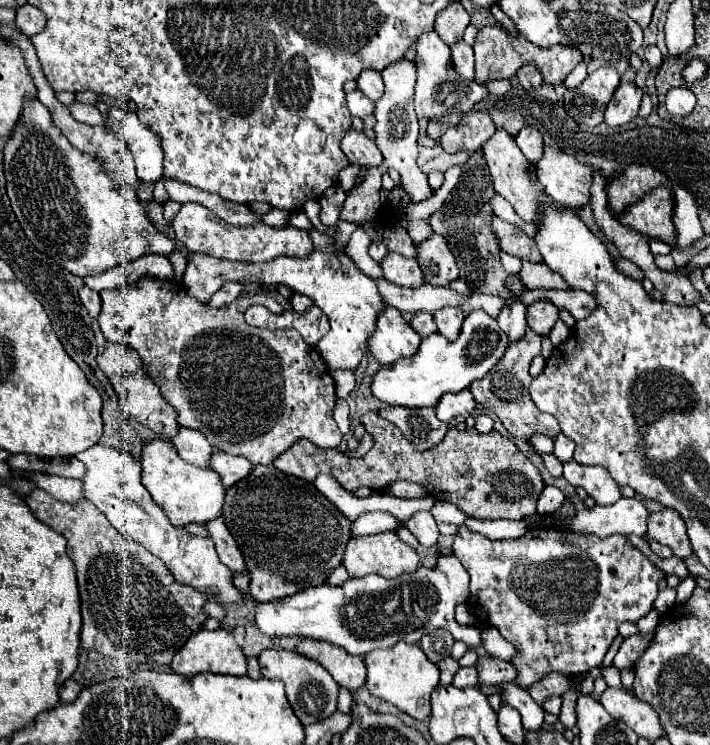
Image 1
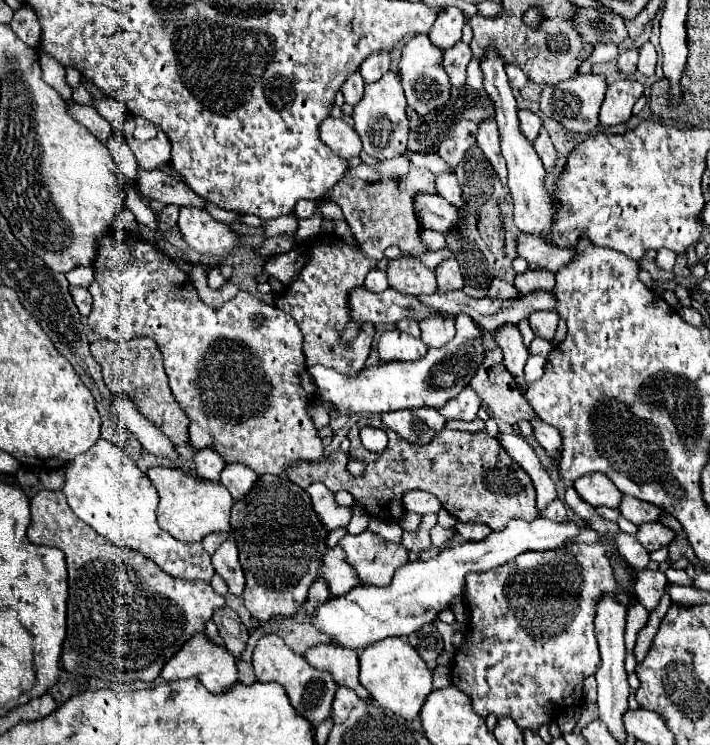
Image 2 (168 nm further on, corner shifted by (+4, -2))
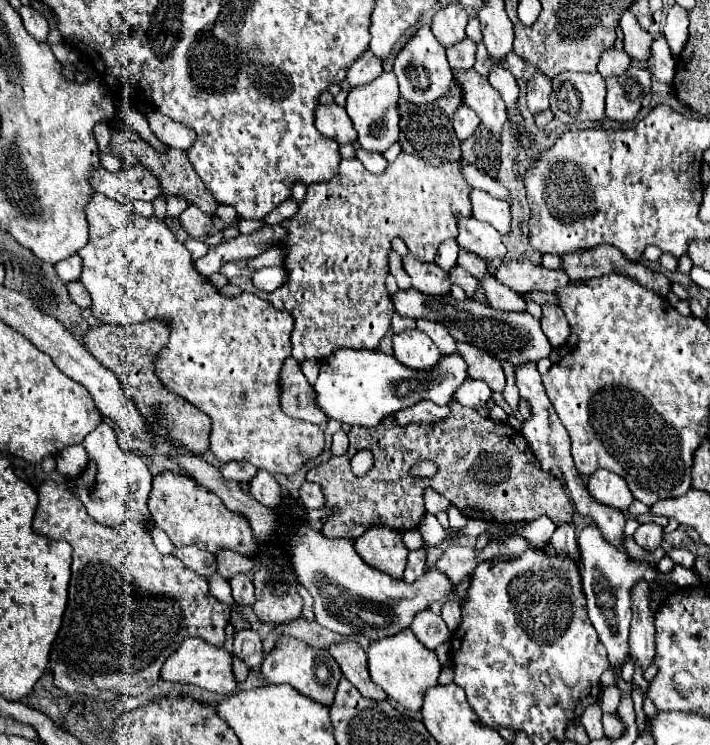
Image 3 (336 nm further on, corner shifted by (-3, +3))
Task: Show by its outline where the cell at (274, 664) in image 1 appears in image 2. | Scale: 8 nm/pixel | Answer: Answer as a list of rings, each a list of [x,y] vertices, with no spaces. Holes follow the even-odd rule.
[[[266,634],[258,640],[258,644],[254,648],[254,656],[252,656],[252,666],[254,666],[258,682],[260,680],[276,680],[280,686],[284,686],[292,706],[304,718],[308,718],[312,726],[330,718],[332,700],[334,700],[334,692],[336,692],[336,682],[332,680],[332,676],[326,670],[318,670],[318,668],[310,666],[308,660],[304,656],[296,654],[290,646],[286,646],[280,636]]]

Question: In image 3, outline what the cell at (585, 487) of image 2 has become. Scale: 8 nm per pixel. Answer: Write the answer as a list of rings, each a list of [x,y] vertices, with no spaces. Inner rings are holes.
[[[599,469],[597,473],[593,473],[589,477],[589,493],[609,505],[609,507],[617,507],[617,509],[627,509],[631,503],[633,503],[633,495],[627,487],[627,483],[613,471],[607,471],[607,469]]]

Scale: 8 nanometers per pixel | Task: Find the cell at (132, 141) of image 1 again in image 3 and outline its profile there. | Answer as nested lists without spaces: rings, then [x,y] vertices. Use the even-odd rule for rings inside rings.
[[[151,111],[145,117],[147,117],[149,127],[155,133],[155,137],[159,141],[163,141],[167,147],[187,151],[193,145],[193,133],[189,131],[189,127],[175,123],[173,119],[169,119],[167,115],[163,115],[159,111]]]

